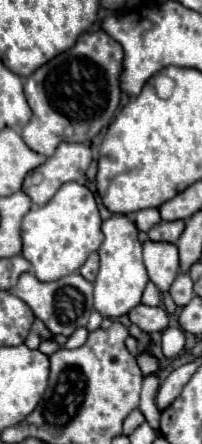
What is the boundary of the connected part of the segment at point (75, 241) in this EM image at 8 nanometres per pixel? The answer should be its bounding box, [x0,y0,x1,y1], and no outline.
[22,182,104,282]

